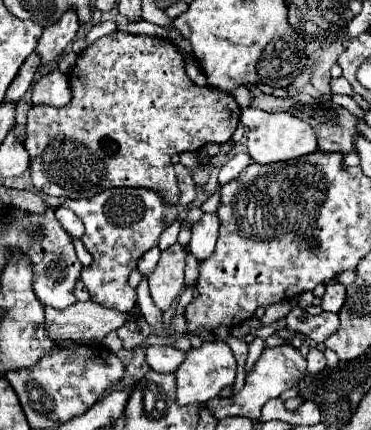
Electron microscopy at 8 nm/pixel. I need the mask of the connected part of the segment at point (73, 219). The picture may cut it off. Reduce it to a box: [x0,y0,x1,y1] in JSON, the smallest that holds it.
[56,207,84,239]

